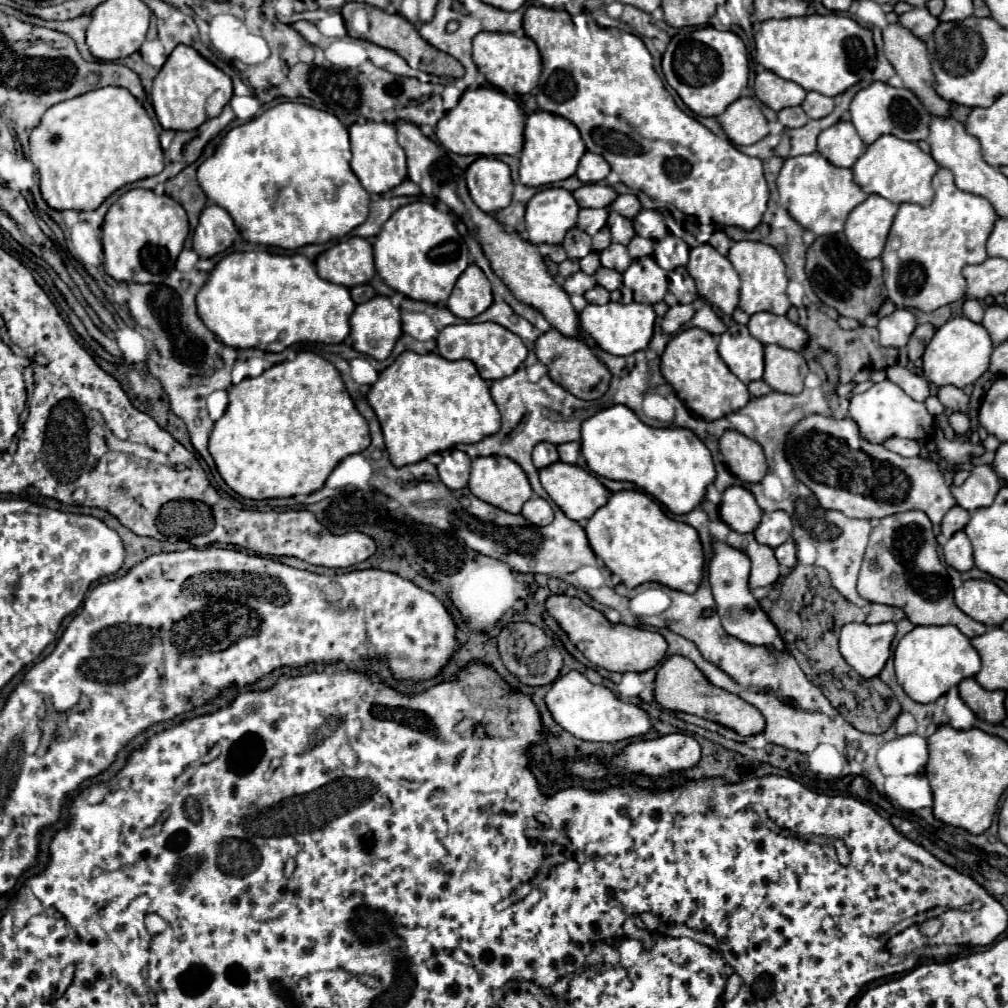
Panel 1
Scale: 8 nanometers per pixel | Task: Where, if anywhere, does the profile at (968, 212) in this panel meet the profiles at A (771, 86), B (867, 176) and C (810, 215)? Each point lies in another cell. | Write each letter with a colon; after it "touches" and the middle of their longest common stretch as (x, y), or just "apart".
A: apart
B: touches (933, 194)
C: apart

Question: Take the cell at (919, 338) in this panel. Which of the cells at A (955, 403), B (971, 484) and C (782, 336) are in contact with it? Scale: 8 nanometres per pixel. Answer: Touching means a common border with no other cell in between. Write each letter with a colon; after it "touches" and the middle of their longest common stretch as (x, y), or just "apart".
A: apart
B: apart
C: apart

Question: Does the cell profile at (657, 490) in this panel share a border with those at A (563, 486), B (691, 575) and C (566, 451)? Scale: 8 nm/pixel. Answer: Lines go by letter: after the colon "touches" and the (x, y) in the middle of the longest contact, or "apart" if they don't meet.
A: touches (589, 470)
B: touches (652, 497)
C: touches (580, 449)

